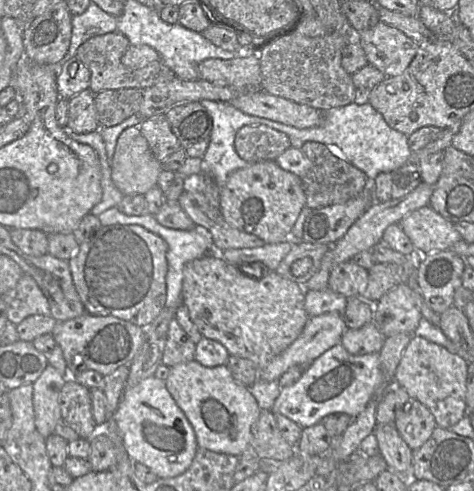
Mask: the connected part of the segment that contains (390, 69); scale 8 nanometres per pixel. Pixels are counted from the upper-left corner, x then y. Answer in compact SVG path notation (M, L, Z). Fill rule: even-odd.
M379 21L374 27L356 33L369 64L386 77L402 74L419 49L413 39L398 28Z

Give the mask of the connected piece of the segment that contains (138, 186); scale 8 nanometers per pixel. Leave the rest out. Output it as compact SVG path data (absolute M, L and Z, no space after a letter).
M139 125L126 128L118 137L112 159L111 179L114 185L123 195L144 195L149 189L157 185L162 170L163 166L153 155Z

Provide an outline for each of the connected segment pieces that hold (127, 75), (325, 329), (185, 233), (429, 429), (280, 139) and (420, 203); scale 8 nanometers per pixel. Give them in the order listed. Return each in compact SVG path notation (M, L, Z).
M116 30L91 37L79 46L76 56L91 72L89 89L94 94L111 89L146 88L160 82L170 81L176 77L174 71L161 60L150 62L140 69L131 69L123 65L121 58L129 45L130 42L127 37Z
M337 312L309 317L299 337L266 367L259 370L258 378L278 381L290 367L311 364L324 352L340 343L346 329L348 328L344 317Z
M111 207L98 215L102 226L112 224L137 224L145 227L151 232L161 236L168 244L166 259L168 271L166 274L166 301L165 307L177 309L182 304L182 277L183 268L190 260L209 254L209 249L213 244L212 234L203 226L195 225L191 230L172 229L161 225L150 213L142 215L126 215L118 207Z
M413 398L396 410L394 425L412 450L421 447L437 427L430 410Z
M264 124L242 126L234 139L237 154L249 163L275 161L291 146L291 139L285 133Z
M422 181L412 192L401 198L391 198L387 201L372 203L347 230L344 236L331 245L330 248L333 248L333 265L349 261L361 251L371 250L375 244L381 241L383 232L389 225L399 223L403 217L412 211L429 205L433 191L434 185Z

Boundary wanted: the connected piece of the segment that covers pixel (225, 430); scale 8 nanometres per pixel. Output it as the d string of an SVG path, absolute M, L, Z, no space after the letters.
M192 360L170 367L167 390L192 425L198 447L243 456L251 450L252 427L260 407L248 387L237 382L224 365L206 367Z

